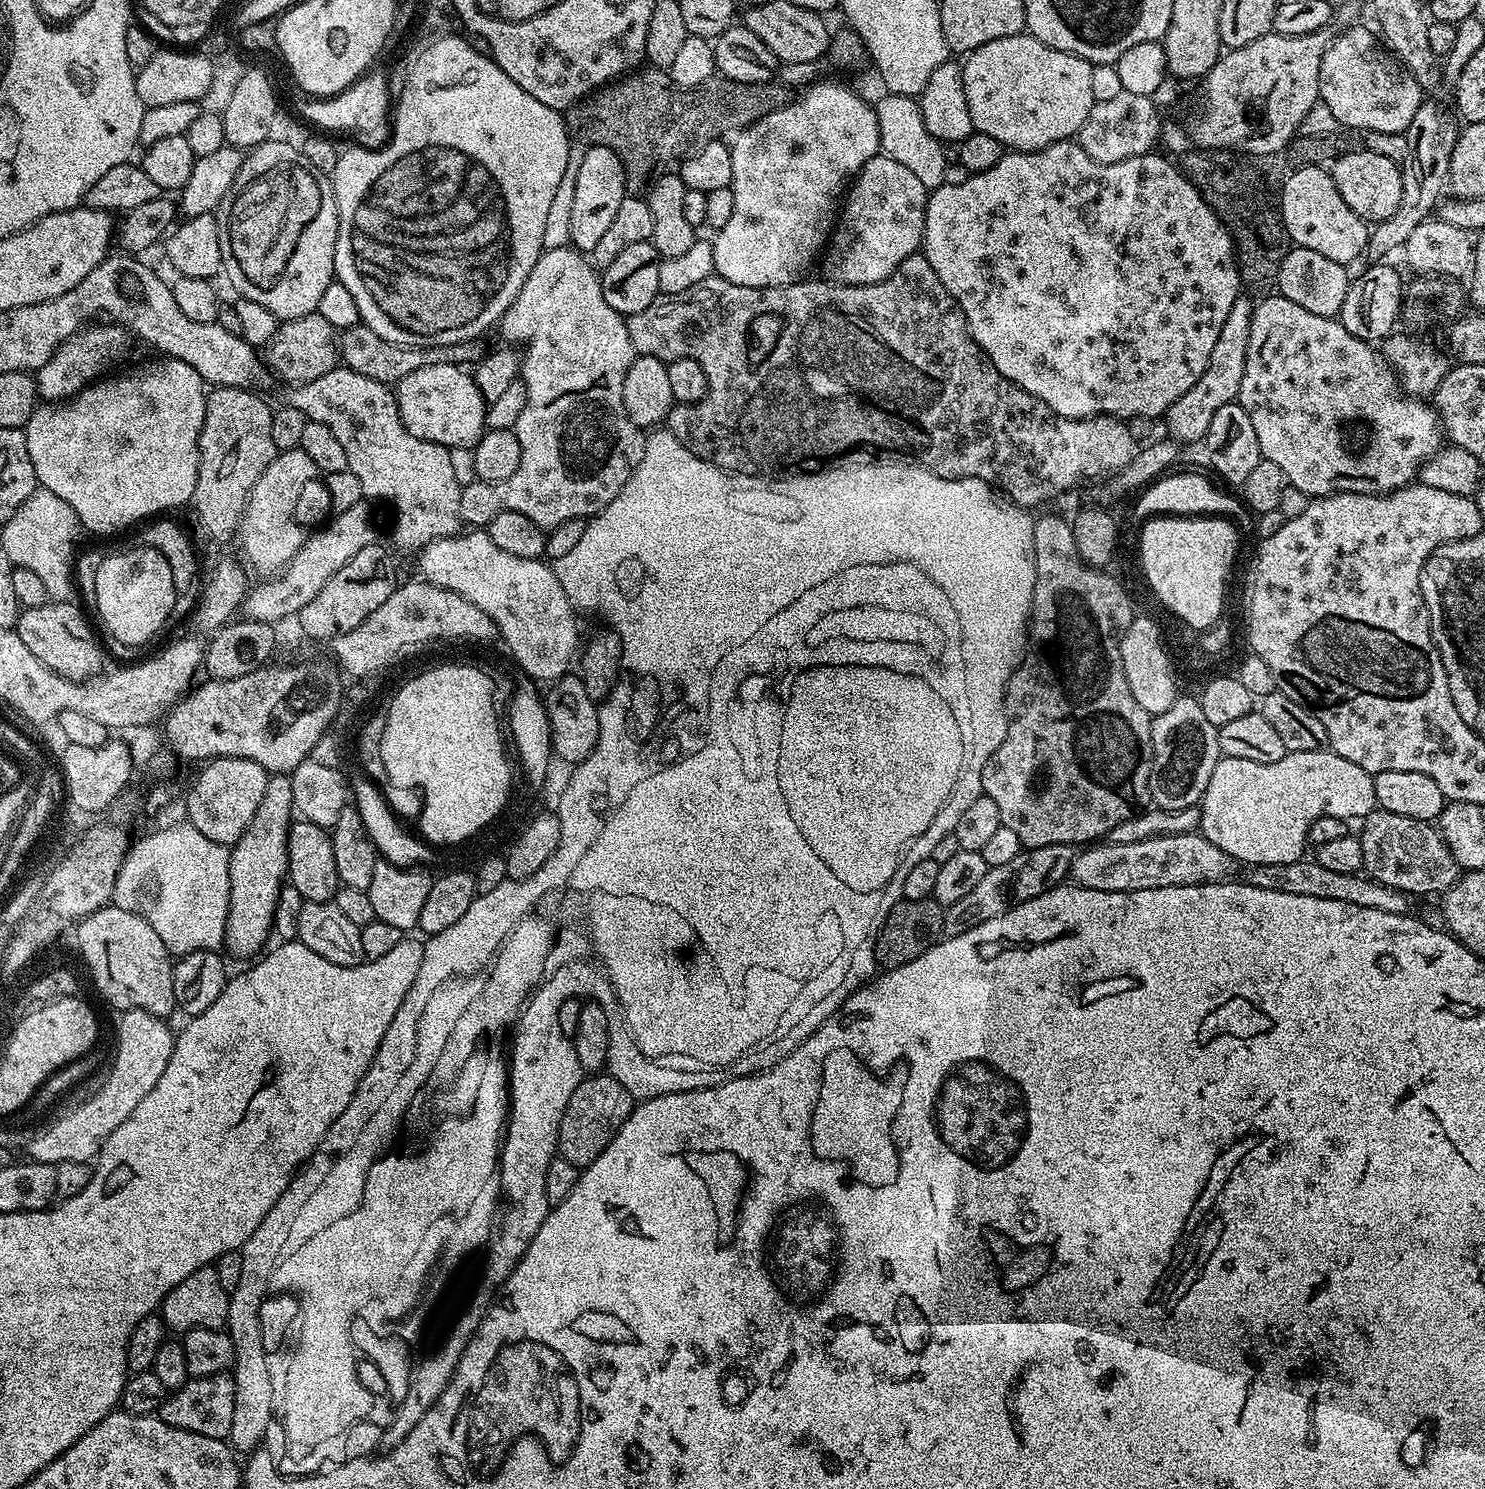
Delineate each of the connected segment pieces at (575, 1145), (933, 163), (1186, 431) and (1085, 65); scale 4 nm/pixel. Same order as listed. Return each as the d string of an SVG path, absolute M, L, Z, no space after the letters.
M588 1074L570 1094L570 1102L566 1102L566 1111L562 1114L558 1126L559 1155L578 1169L585 1169L600 1157L610 1146L614 1134L630 1118L634 1107L634 1098L630 1090L626 1090L621 1082L609 1074Z
M885 93L881 97L874 104L881 151L894 158L896 162L900 162L906 169L913 171L924 188L929 190L939 188L947 179L944 154L946 150L943 144L926 129L919 101L915 97L892 93Z
M1240 294L1234 306L1230 306L1230 314L1226 314L1226 322L1222 322L1218 342L1214 342L1214 354L1210 354L1210 362L1202 378L1198 378L1198 382L1194 382L1194 386L1190 386L1190 390L1186 390L1186 394L1182 394L1182 398L1178 398L1178 402L1174 402L1166 414L1167 435L1177 442L1203 441L1210 430L1214 414L1218 414L1222 406L1233 403L1239 397L1242 373L1246 371L1246 342L1250 342L1250 322L1254 307L1253 301L1248 301L1245 296Z
M1021 34L1010 38L998 38L994 42L986 42L986 46L978 46L978 50L967 53L965 60L968 61L963 61L962 67L964 69L964 85L966 86L966 106L970 106L973 129L982 134L990 134L990 138L998 138L998 142L1002 142L1005 149L1013 152L1037 152L1051 144L1071 140L1086 122L1086 114L1090 114L1094 103L1094 81L1090 78L1092 64L1089 60L1083 60L1081 56L1054 50L1050 46L1038 42L1038 38L1034 38L1030 34Z

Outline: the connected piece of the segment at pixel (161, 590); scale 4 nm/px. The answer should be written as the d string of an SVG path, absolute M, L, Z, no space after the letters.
M135 546L125 552L116 552L99 561L94 578L94 607L104 628L120 644L136 648L152 640L172 616L172 607L178 603L174 574L158 550Z

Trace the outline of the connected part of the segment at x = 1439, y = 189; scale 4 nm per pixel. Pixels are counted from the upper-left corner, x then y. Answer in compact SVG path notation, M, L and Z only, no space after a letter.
M1425 99L1418 106L1418 114L1414 114L1414 122L1410 122L1406 138L1406 158L1400 164L1402 178L1402 202L1398 202L1398 210L1389 220L1381 220L1369 231L1367 255L1373 261L1380 262L1392 251L1403 249L1410 234L1423 220L1429 219L1437 211L1446 192L1450 158L1454 150L1454 142L1458 135L1458 124L1448 117L1448 112L1440 104Z

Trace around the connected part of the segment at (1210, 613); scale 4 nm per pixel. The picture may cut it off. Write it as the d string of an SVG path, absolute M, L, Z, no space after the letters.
M1187 518L1184 522L1157 522L1142 537L1142 566L1148 567L1150 583L1156 584L1158 598L1171 606L1174 614L1188 616L1191 624L1215 622L1224 612L1224 583L1236 560L1235 523L1224 518Z

